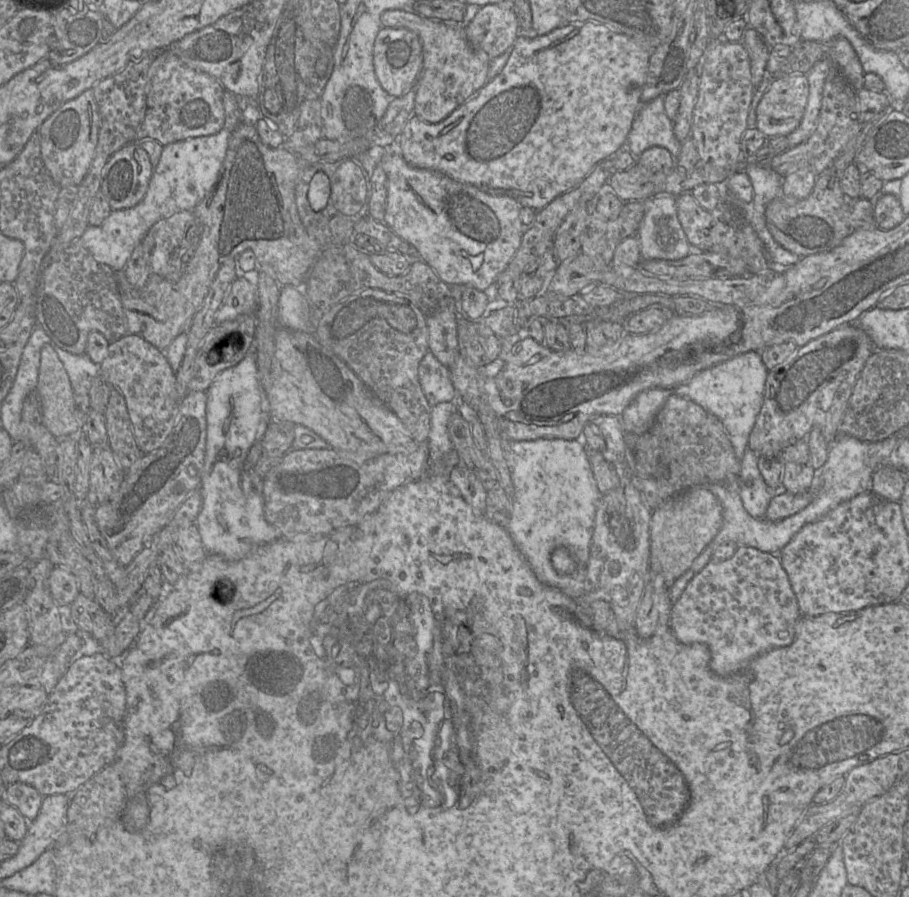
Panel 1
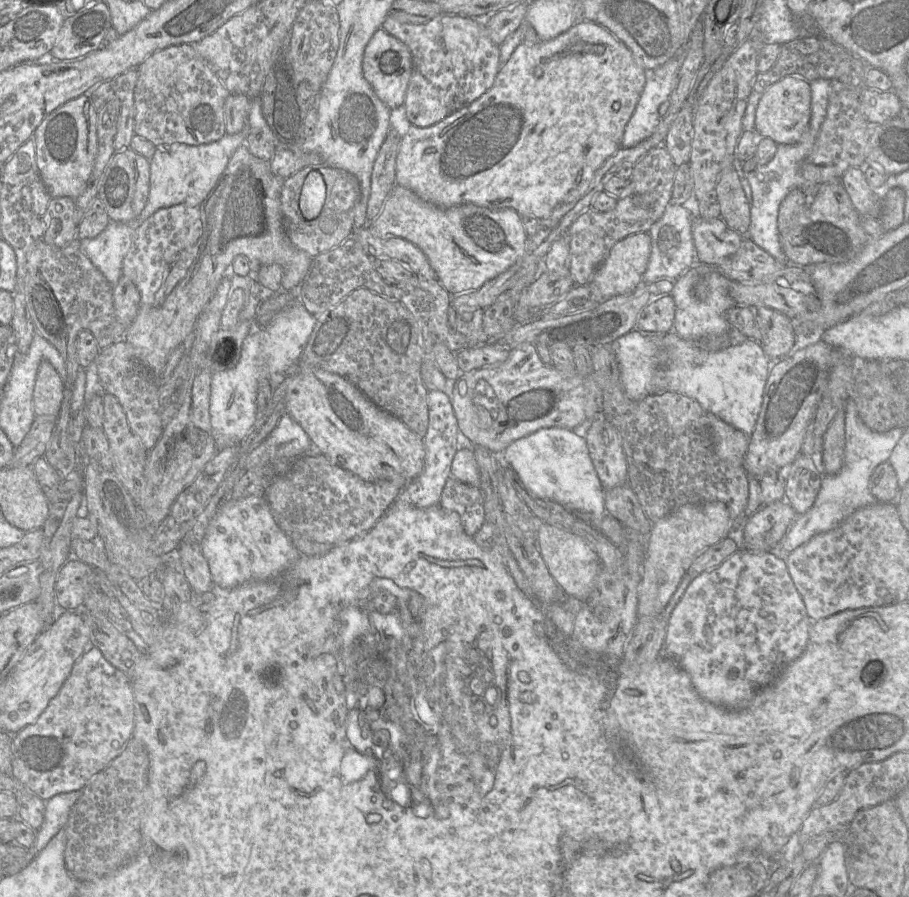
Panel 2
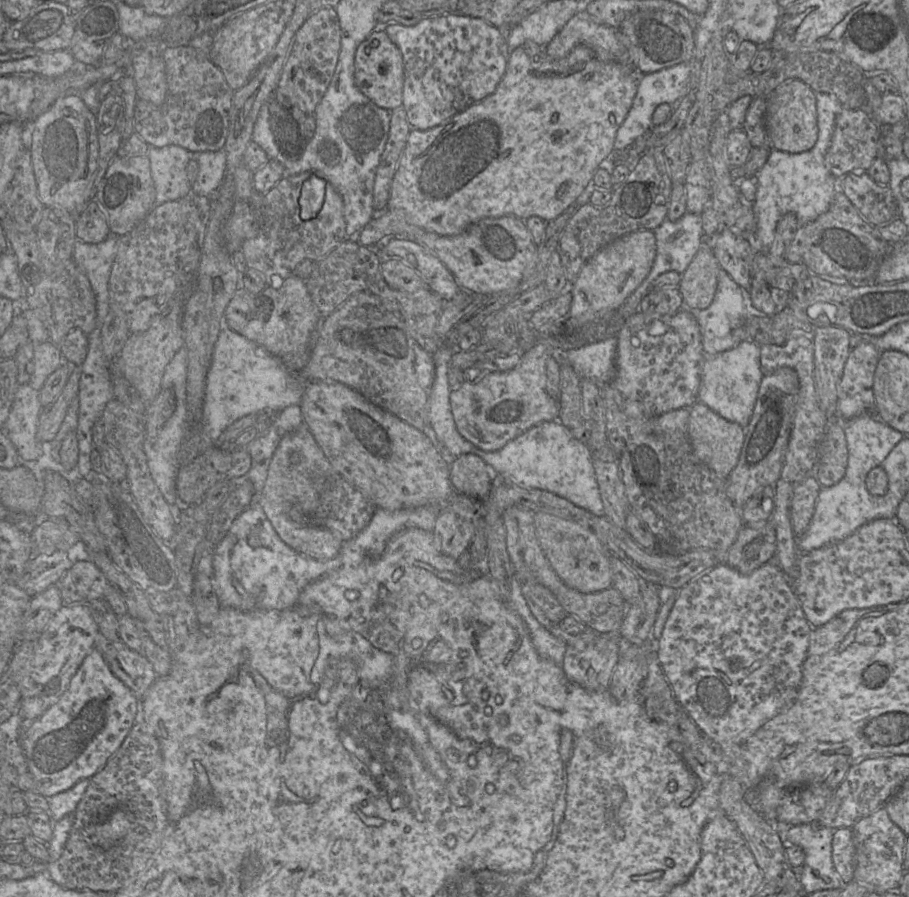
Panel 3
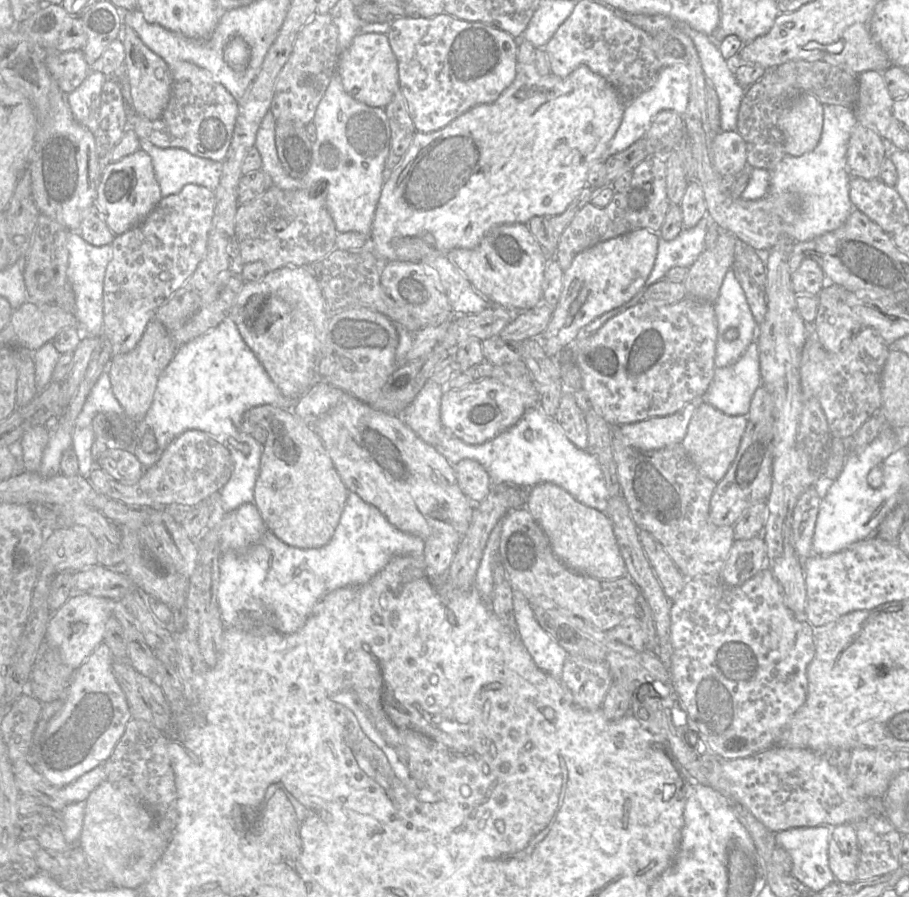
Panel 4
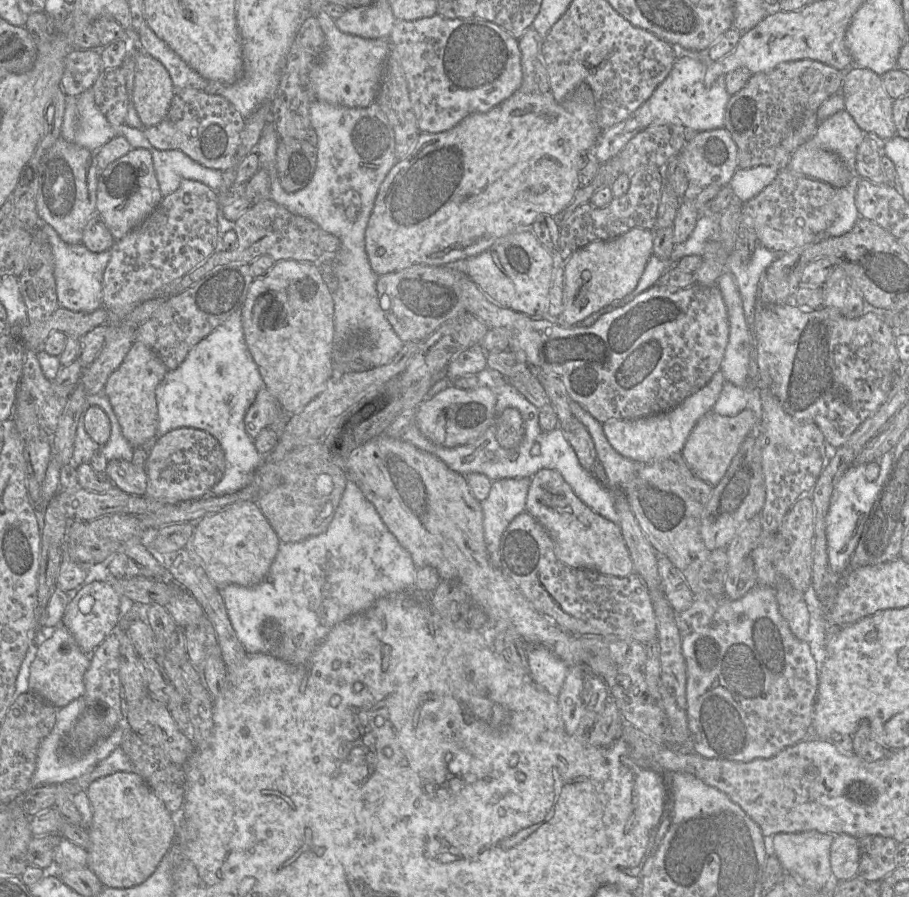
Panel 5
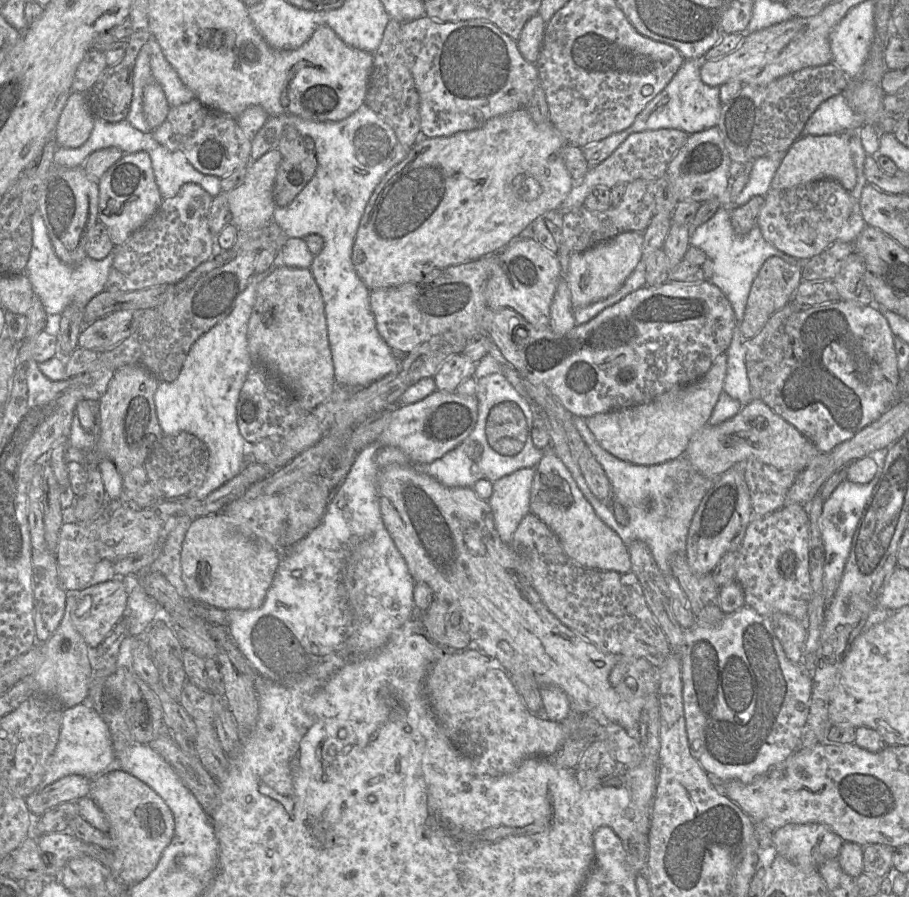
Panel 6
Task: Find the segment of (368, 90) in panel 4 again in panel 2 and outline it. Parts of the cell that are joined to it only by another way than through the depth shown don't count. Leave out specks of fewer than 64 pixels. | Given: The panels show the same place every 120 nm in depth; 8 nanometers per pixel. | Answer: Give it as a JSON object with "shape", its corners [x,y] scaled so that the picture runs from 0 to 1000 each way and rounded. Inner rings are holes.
{"shape":[[[416,32],[404,49],[399,62],[398,77],[400,87],[409,97],[414,107],[430,123],[443,120],[452,81],[453,62],[443,47]]]}

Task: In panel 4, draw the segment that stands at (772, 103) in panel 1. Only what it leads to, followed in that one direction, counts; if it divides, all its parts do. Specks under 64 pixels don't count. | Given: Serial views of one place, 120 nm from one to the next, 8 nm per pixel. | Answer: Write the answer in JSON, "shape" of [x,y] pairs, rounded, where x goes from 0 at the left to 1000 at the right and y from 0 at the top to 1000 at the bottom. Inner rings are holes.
{"shape":[[[882,103],[860,122],[856,136],[865,173],[881,174],[901,159],[905,140],[905,117],[892,104]]]}

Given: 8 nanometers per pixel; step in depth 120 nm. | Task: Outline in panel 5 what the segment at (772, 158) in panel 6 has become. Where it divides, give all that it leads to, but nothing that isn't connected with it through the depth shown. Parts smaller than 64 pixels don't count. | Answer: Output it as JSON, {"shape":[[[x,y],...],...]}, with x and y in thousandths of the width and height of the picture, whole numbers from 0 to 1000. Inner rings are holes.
{"shape":[[[836,184],[824,188],[811,188],[802,207],[815,229],[828,222],[856,196],[857,190]]]}

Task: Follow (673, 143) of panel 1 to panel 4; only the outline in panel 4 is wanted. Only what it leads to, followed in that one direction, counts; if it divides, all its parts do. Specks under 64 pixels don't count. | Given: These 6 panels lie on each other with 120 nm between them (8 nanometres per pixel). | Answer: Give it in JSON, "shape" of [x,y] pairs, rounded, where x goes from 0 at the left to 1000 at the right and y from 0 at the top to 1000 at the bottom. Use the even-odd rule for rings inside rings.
{"shape":[[[743,71],[728,76],[721,94],[702,107],[696,114],[689,117],[683,138],[670,159],[666,175],[684,169],[696,159],[706,155],[723,126],[737,123],[751,129],[757,119],[758,101],[759,86],[755,72]]]}

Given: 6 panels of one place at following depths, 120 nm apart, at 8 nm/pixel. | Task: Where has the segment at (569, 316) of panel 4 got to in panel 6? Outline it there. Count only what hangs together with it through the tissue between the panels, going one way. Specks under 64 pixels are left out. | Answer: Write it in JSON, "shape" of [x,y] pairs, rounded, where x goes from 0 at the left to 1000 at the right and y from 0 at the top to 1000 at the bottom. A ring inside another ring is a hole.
{"shape":[[[688,259],[644,280],[629,282],[623,314],[628,326],[630,346],[678,327],[704,293],[707,268],[706,259]]]}

